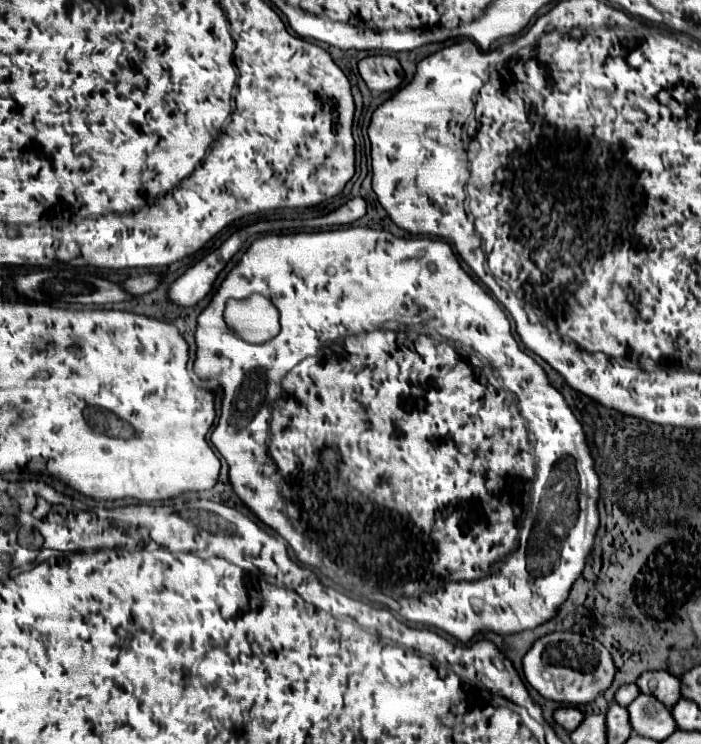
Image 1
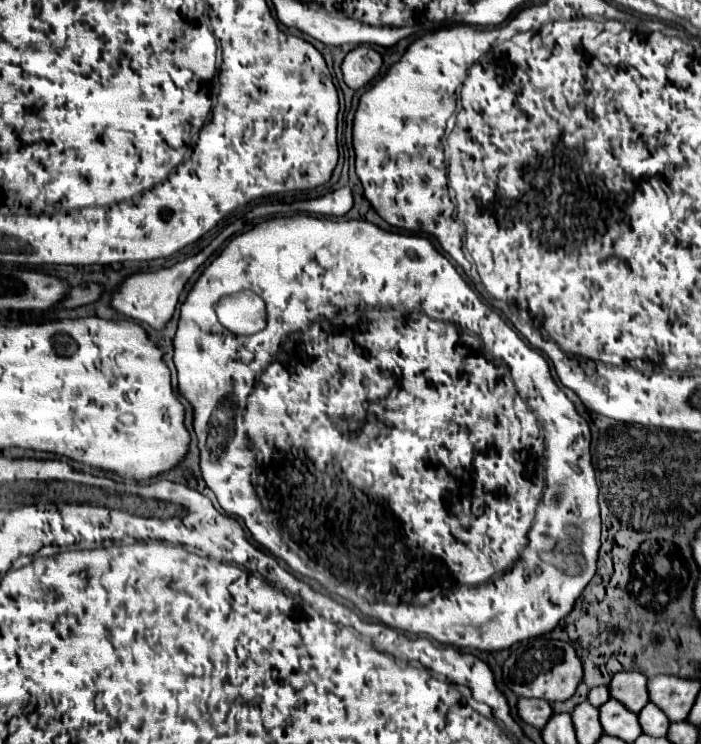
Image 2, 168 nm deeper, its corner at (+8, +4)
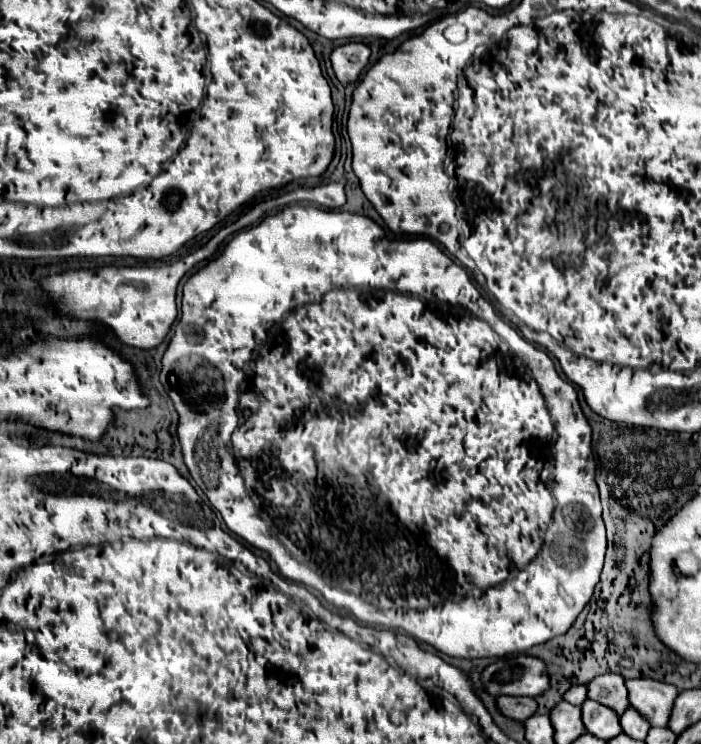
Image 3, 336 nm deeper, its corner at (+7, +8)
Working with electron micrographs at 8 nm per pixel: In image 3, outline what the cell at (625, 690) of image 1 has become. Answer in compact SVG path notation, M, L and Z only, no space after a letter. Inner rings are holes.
M577 684L577 686L571 686L567 692L565 692L565 696L563 696L567 702L571 702L571 704L575 704L575 706L583 706L583 702L587 700L587 688L585 686L581 686L581 684Z

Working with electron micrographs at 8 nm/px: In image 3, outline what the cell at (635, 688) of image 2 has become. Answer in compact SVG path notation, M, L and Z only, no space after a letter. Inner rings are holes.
M621 674L597 676L595 680L591 680L587 684L587 688L589 688L591 700L613 708L617 714L623 714L623 710L629 708L627 686L625 686L625 678Z

